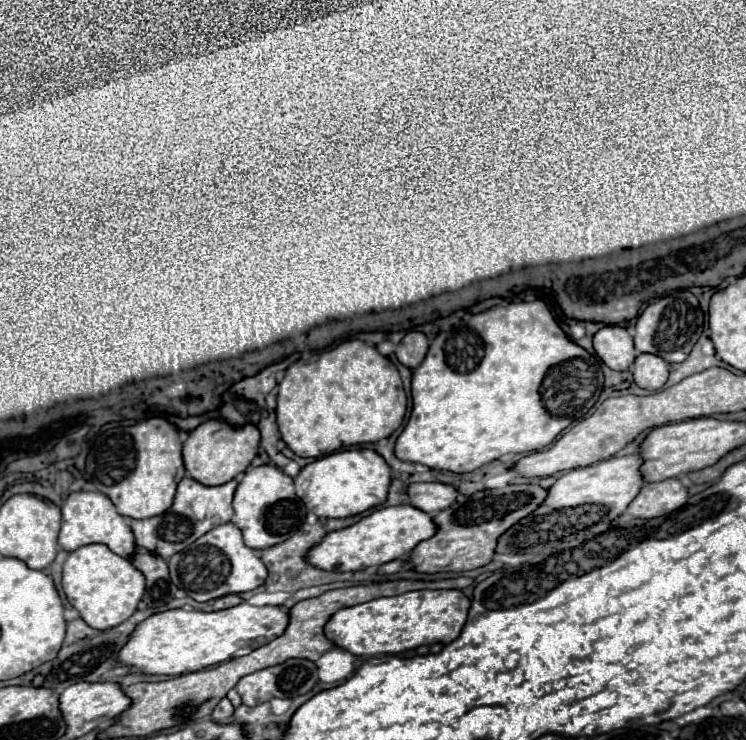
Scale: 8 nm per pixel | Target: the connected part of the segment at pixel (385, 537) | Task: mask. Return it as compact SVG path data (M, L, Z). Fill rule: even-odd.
M413 505L381 507L355 525L325 535L323 541L309 551L307 561L325 571L361 571L409 555L417 543L431 539L435 533L437 523L433 523L433 517L425 515L425 511L417 511Z

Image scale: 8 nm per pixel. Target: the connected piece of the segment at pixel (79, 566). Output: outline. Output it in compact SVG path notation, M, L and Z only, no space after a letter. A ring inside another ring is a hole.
M85 545L77 551L69 553L65 565L63 565L63 591L67 595L67 601L79 611L81 619L97 629L107 631L109 627L121 625L133 611L137 611L137 605L145 593L145 577L141 571L137 571L131 561L115 555L105 545Z

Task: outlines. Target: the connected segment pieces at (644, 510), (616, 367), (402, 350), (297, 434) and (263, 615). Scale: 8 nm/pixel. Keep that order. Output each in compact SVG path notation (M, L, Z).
M665 479L661 483L647 483L633 499L627 513L641 519L655 519L681 509L689 499L687 489L679 479Z
M603 327L593 337L593 347L599 359L613 371L627 371L637 359L637 349L633 347L633 337L626 327Z
M409 331L403 341L397 345L395 349L395 355L399 359L401 365L405 365L407 369L417 369L421 365L421 361L425 359L427 355L427 349L429 349L429 341L423 333L417 333L417 331Z
M345 341L331 351L293 363L277 395L277 425L281 439L299 457L325 457L351 445L377 443L403 423L407 397L395 365L373 345Z
M243 601L237 607L203 613L173 609L151 615L131 633L127 645L119 651L119 661L147 675L183 675L207 669L211 665L249 655L257 647L277 639L289 625L289 609L283 607L253 607Z

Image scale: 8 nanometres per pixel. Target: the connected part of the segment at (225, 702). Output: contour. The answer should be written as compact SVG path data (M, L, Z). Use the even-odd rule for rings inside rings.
M225 697L225 699L221 699L221 701L219 701L219 705L215 707L215 711L211 713L211 719L213 719L213 721L217 721L217 723L219 723L219 721L225 721L225 719L233 717L233 711L235 711L235 709L233 709L231 701Z

